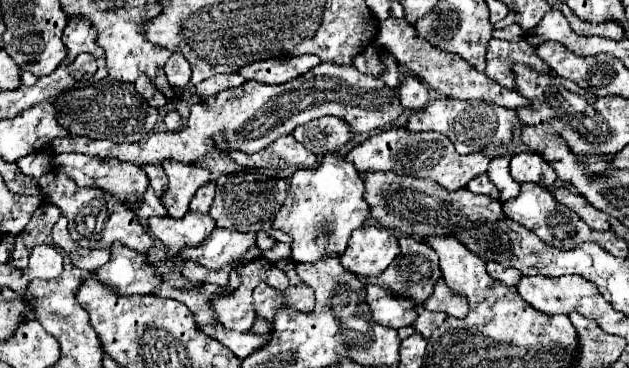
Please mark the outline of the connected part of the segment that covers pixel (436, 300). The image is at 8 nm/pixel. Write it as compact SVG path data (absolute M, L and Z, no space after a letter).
M436 280L434 292L424 302L424 308L432 310L432 312L444 312L444 314L456 316L456 318L464 318L468 314L466 298L450 292L450 288L444 284L444 280Z

